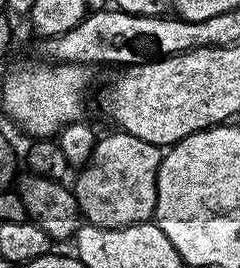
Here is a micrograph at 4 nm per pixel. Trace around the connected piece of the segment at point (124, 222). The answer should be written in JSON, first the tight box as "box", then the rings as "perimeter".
{"box":[71,130,162,228],"perimeter":[[[113,130],[110,136],[102,135],[89,161],[76,173],[77,181],[71,184],[84,223],[122,228],[152,221],[157,210],[157,167],[161,165],[162,155],[162,149],[151,142],[143,142],[143,138],[135,138],[130,132]]]}

